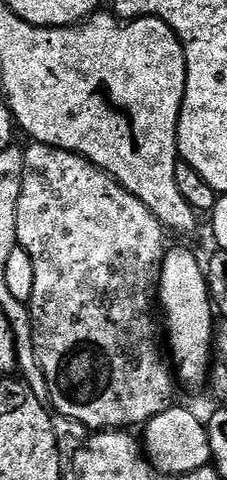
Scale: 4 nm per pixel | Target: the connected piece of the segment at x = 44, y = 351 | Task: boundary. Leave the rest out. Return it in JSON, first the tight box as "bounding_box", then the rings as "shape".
{"bounding_box":[16,143,178,431],"shape":[[[32,143],[29,146],[24,149],[24,178],[22,195],[18,195],[16,243],[19,248],[26,251],[26,255],[30,255],[30,261],[34,263],[34,291],[30,302],[32,334],[38,363],[46,375],[48,394],[52,400],[51,408],[82,423],[90,431],[124,431],[132,427],[128,425],[143,426],[154,415],[162,415],[162,411],[172,408],[178,401],[176,397],[178,381],[174,376],[173,366],[162,345],[160,350],[160,345],[156,342],[158,290],[160,269],[163,267],[166,252],[166,245],[164,245],[166,230],[157,217],[135,195],[126,191],[111,175],[104,173],[97,165],[91,165],[85,157],[79,157],[77,153],[67,153],[65,149],[56,149],[53,145]]]}

